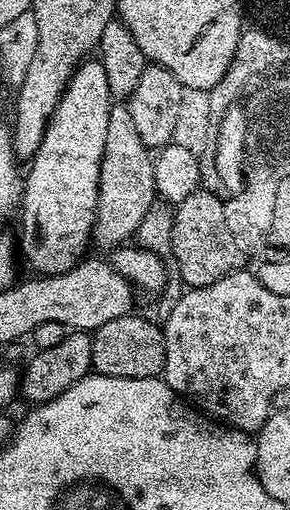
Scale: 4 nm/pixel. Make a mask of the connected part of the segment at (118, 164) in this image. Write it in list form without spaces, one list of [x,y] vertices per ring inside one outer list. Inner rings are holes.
[[[116,102],[109,109],[109,126],[105,128],[105,153],[101,157],[94,246],[96,243],[97,246],[104,247],[104,252],[110,253],[116,247],[124,246],[136,234],[142,218],[157,199],[154,167],[152,152],[137,134],[126,102]]]

